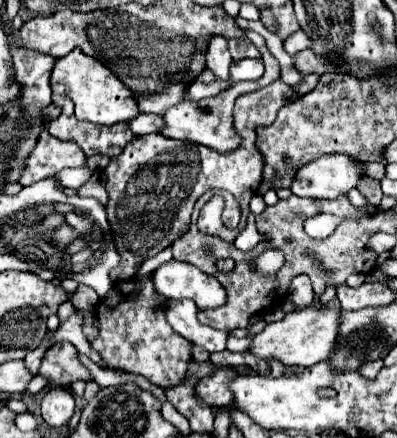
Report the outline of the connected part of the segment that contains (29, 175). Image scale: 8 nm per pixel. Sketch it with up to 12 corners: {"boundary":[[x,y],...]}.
{"boundary":[[47,130],[27,160],[23,186],[83,166],[83,150]]}

